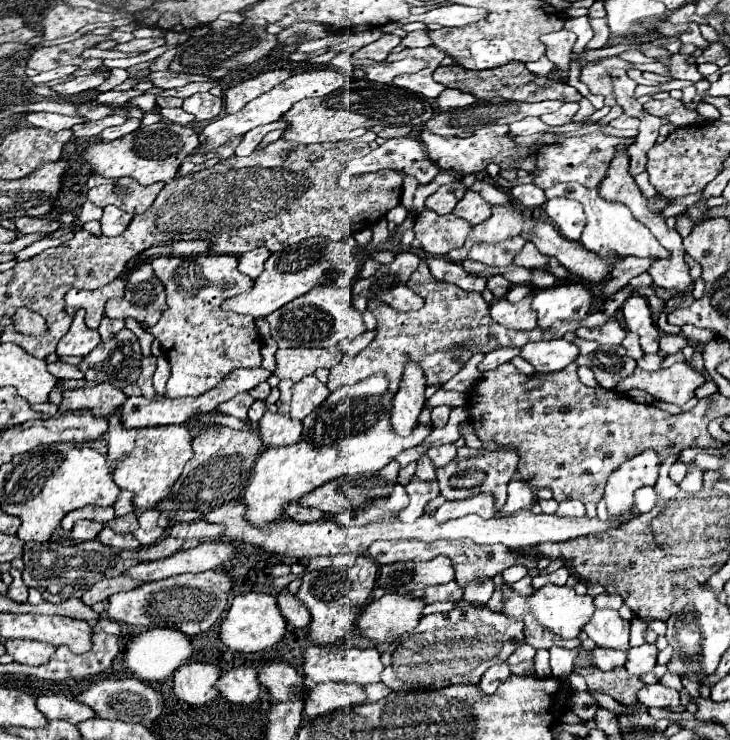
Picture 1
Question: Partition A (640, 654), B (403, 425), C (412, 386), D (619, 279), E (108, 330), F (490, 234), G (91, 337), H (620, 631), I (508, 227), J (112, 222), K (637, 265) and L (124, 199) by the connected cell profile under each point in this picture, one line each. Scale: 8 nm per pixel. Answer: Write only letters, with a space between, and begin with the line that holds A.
A
B C
D K
E
F I
G
H
J
L

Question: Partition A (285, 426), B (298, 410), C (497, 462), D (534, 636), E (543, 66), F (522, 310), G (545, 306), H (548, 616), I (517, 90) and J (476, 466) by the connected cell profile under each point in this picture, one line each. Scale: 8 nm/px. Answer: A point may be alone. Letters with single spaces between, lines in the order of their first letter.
A
B
C J
D
E
F
G
H
I

